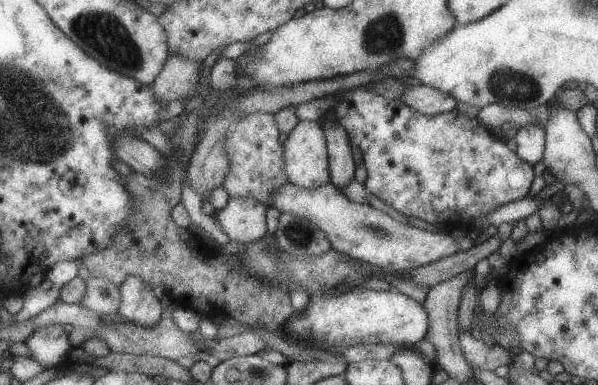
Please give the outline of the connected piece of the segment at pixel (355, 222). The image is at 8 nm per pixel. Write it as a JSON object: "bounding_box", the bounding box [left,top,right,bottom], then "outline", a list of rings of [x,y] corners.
{"bounding_box":[272,183,473,273],"outline":[[[331,183],[317,188],[286,185],[281,192],[275,193],[272,207],[278,209],[279,213],[293,213],[293,215],[309,219],[327,235],[332,247],[337,251],[353,259],[359,259],[369,265],[393,272],[407,273],[473,247],[471,235],[463,239],[455,239],[448,232],[433,233],[416,229],[409,224],[399,223],[393,217],[374,209],[369,204],[349,201]]]}

